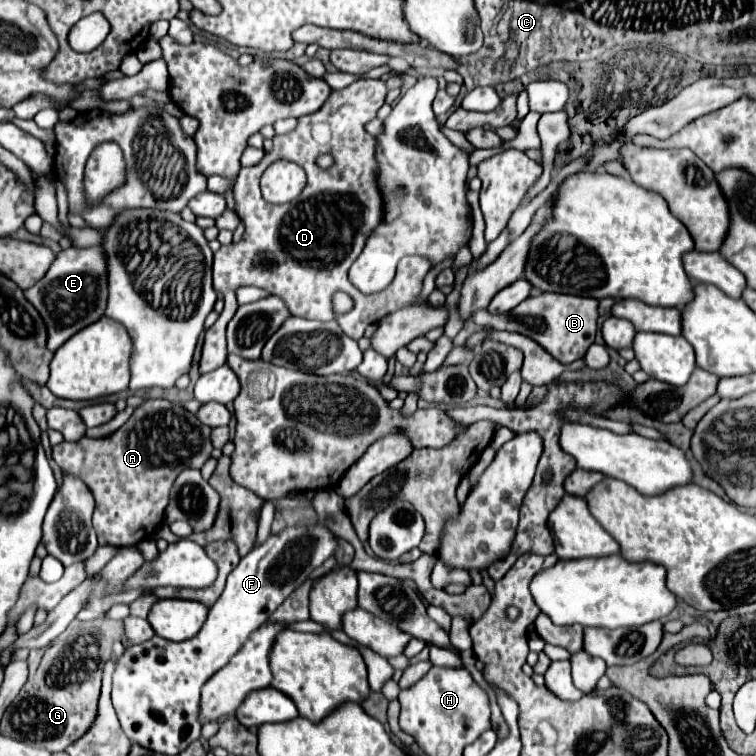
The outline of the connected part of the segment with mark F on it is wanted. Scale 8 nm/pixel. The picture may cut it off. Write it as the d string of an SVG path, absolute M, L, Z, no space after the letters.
M321 521L287 527L245 555L229 573L227 585L217 603L209 607L207 621L197 637L175 643L155 635L141 645L129 647L117 659L111 699L121 729L131 743L153 749L155 753L175 755L187 749L191 741L197 741L201 735L197 715L203 683L241 649L251 631L259 629L269 615L303 585L315 567L333 555L335 547L337 537Z

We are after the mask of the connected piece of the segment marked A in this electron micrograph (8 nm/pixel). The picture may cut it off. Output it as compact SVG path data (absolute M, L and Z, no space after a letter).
M147 399L135 409L129 421L123 427L119 427L115 433L101 439L83 437L75 443L63 441L53 447L53 459L65 473L81 477L85 485L91 489L95 497L93 527L97 531L99 545L127 547L127 545L135 545L137 541L149 539L157 533L163 521L163 511L169 503L169 489L177 473L187 465L195 465L197 469L201 469L203 463L211 457L213 445L209 433L211 429L181 405L165 399Z

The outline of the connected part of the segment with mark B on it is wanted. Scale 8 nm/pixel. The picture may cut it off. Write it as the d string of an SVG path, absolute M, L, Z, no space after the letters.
M541 293L535 297L525 299L509 313L491 315L487 309L481 309L473 315L473 321L477 325L491 325L493 329L505 329L515 331L531 337L541 347L545 347L557 361L561 363L573 363L577 359L583 359L591 343L595 341L597 333L597 307L599 301L591 297L577 297L577 295L563 295L563 293Z

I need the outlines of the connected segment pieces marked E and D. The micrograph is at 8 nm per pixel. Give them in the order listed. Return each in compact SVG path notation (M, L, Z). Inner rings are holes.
M69 247L59 251L45 277L23 293L45 321L49 333L47 349L57 351L71 335L103 317L107 303L107 263L101 247Z
M357 79L355 83L351 83L345 89L331 91L331 95L327 97L327 101L323 103L323 107L317 113L311 113L311 115L305 115L305 117L297 119L297 127L293 131L289 131L285 135L275 135L273 137L273 149L265 151L263 159L257 165L241 169L241 173L237 177L237 183L233 187L233 193L235 193L237 213L239 213L241 221L245 223L245 233L243 233L243 239L239 243L225 245L215 253L213 289L217 293L223 293L225 309L219 315L219 319L213 323L213 327L205 331L205 341L203 341L203 349L201 349L201 361L199 361L199 373L201 375L225 365L225 361L227 361L225 327L227 327L227 321L237 311L235 291L239 287L253 285L253 287L261 287L261 289L269 291L271 295L281 297L291 315L297 315L297 317L303 317L303 319L317 319L317 321L337 321L339 327L355 341L359 341L363 337L363 331L365 331L367 325L377 323L381 317L385 317L385 315L389 315L389 313L393 313L401 307L407 307L417 299L417 295L421 291L421 285L423 285L423 277L431 269L431 263L423 257L403 257L397 265L397 273L395 273L393 281L381 293L365 295L347 277L347 271L353 265L353 261L359 257L359 253L365 245L365 239L369 237L369 233L383 219L383 203L381 203L379 187L377 187L377 181L375 181L375 169L377 169L375 155L373 155L375 153L375 137L369 135L363 129L363 125L369 123L371 119L375 119L377 109L385 103L387 91L389 89L387 89L383 79ZM319 155L331 155L333 165L327 167L327 169L321 169L317 165ZM277 159L293 161L293 163L301 165L307 173L307 185L299 193L297 201L285 203L285 205L269 205L269 203L265 203L265 199L259 193L261 173L265 171L265 167L269 167ZM337 291L343 291L353 299L353 309L351 311L347 311L347 313L335 313L333 311L333 295Z

